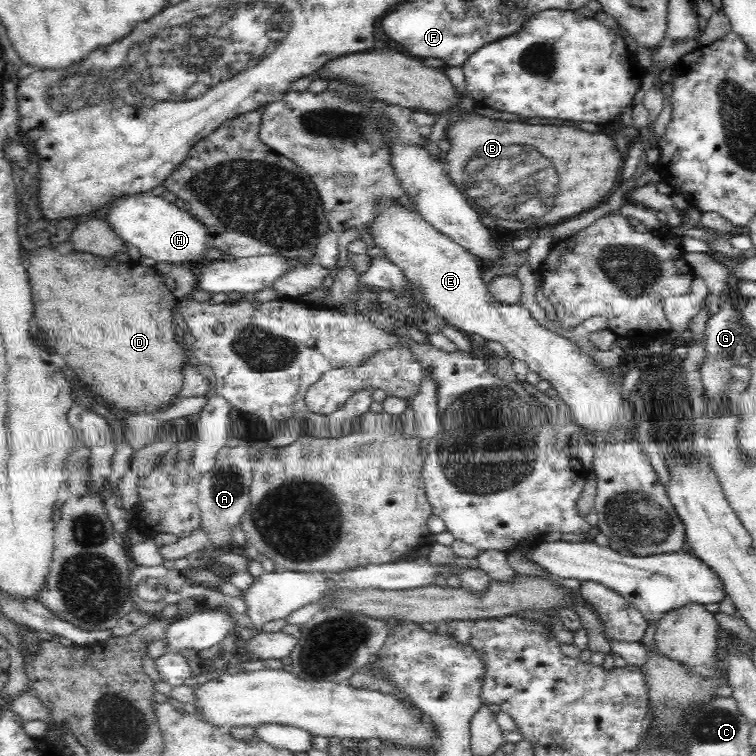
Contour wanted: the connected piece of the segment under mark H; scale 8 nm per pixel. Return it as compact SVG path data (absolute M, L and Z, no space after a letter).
M148 192L117 197L112 200L112 210L106 222L122 240L134 244L142 257L173 264L186 262L194 265L209 261L206 252L212 245L208 243L208 227L204 227L190 211L180 209L162 196L154 196Z

